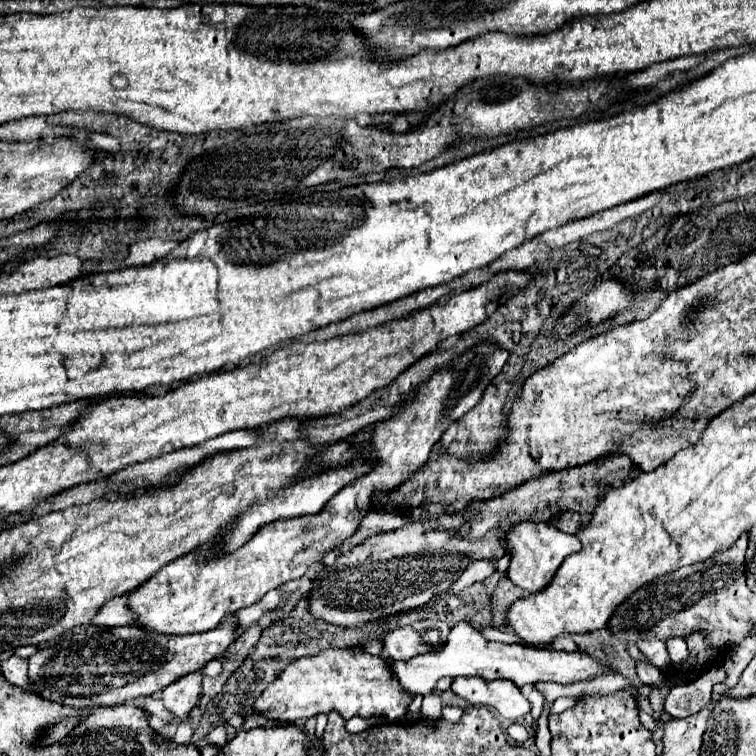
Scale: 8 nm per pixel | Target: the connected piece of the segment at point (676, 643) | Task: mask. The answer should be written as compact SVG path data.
M671 637L667 640L667 650L669 650L669 656L671 656L671 664L675 662L683 662L687 660L687 644L681 637Z

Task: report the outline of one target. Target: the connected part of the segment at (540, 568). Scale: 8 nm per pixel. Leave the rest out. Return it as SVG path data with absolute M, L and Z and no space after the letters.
M521 522L513 526L505 536L505 548L511 552L511 564L507 570L509 580L533 594L533 592L541 592L553 580L559 564L565 560L567 554L577 552L581 548L581 542L577 536L565 534L547 522L541 524Z

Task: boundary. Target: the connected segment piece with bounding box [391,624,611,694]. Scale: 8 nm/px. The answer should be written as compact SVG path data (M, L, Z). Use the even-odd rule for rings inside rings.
M455 624L449 634L449 642L435 652L415 656L409 662L393 662L391 668L403 690L411 694L429 694L437 680L443 676L481 676L485 680L511 680L519 688L525 684L537 682L557 682L557 684L571 684L589 676L611 674L609 668L601 666L589 654L583 652L551 652L551 650L537 650L525 648L519 644L503 644L485 640L477 630L469 624Z

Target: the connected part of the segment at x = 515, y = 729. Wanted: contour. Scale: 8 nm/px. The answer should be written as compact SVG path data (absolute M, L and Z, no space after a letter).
M513 722L513 724L507 728L507 732L509 732L509 736L511 736L517 744L523 744L523 742L529 738L529 732L527 732L527 728L525 728L521 722Z

